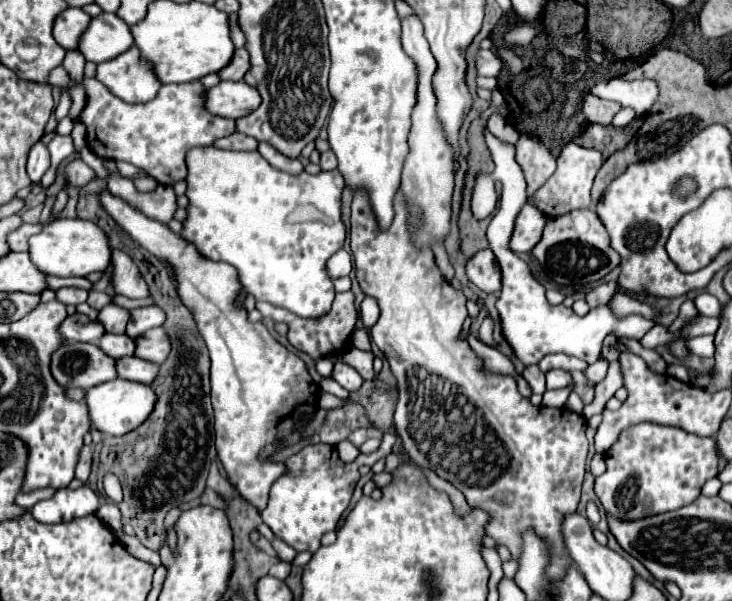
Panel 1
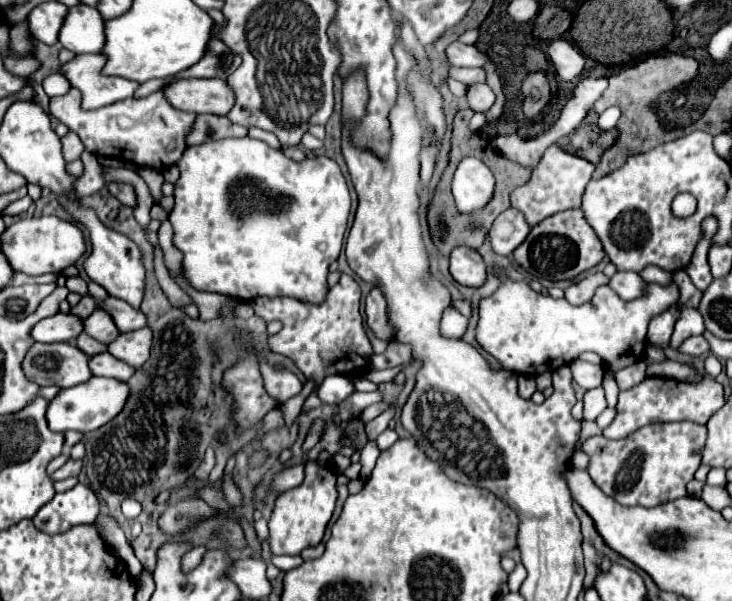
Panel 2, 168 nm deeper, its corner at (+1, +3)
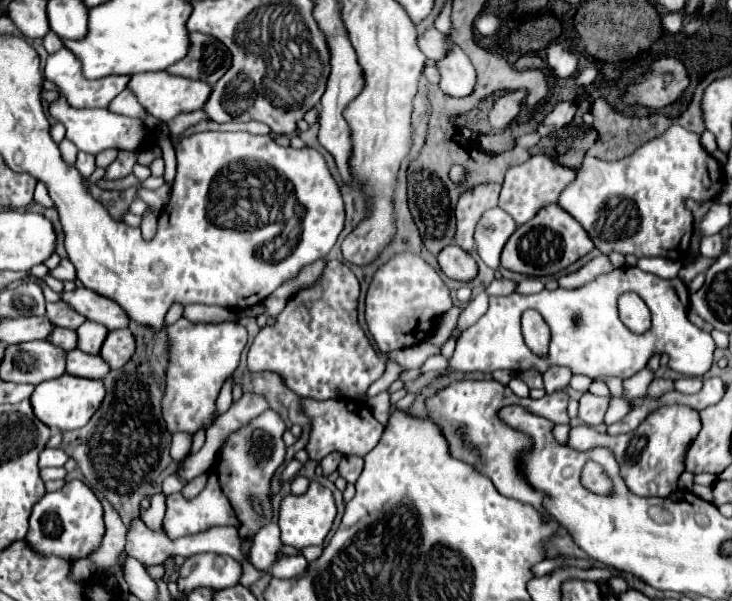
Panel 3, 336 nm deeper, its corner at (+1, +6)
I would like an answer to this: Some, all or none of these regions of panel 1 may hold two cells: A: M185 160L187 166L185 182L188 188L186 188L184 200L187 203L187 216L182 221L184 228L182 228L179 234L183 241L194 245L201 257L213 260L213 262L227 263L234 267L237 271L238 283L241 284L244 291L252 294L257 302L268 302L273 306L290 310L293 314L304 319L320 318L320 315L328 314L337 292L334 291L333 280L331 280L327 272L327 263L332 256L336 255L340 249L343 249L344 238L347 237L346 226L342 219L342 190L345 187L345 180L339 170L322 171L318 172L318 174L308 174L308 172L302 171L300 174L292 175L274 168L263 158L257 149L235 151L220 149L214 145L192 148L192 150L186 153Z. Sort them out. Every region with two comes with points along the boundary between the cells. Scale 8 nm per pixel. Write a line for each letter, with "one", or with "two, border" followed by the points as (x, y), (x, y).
A: one

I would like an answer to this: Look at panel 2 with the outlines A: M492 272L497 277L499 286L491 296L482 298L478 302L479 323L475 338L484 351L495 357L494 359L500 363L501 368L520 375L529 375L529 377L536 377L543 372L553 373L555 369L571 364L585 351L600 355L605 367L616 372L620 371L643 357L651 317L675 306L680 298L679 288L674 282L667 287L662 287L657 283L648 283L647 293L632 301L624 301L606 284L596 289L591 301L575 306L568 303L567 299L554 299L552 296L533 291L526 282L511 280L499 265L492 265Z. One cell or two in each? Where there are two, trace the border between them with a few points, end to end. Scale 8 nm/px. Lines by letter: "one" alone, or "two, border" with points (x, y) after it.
A: one

